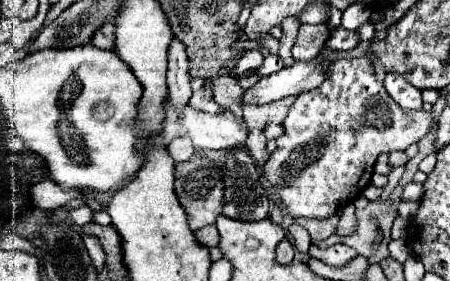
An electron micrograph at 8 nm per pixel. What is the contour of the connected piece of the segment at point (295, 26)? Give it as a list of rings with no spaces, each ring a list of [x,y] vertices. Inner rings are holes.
[[[287,16],[287,18],[281,22],[283,36],[279,38],[279,44],[281,44],[281,48],[279,48],[279,58],[283,60],[283,68],[289,68],[289,66],[295,64],[295,60],[293,60],[293,56],[291,56],[291,46],[293,46],[293,42],[295,42],[295,38],[297,38],[299,26],[301,26],[301,22],[299,22],[297,16]]]

